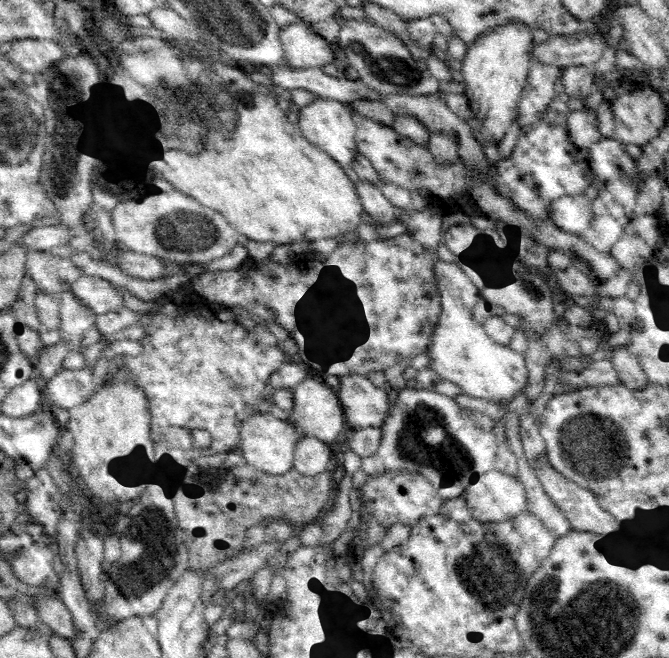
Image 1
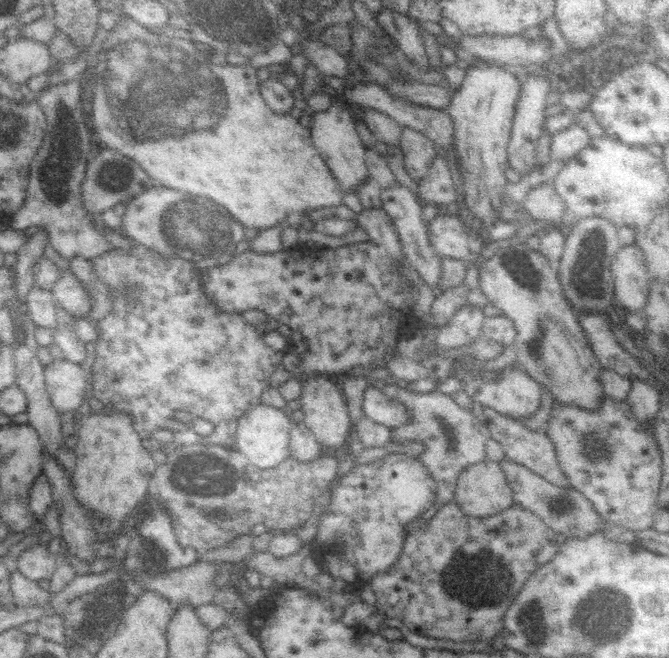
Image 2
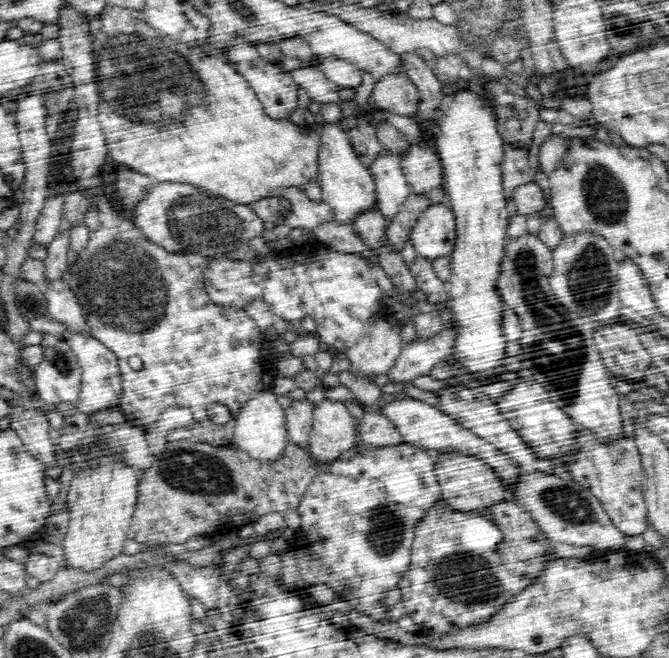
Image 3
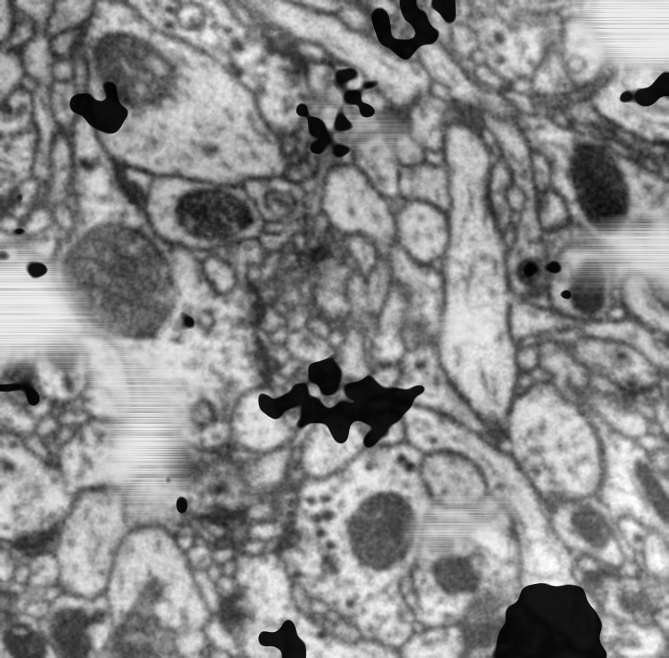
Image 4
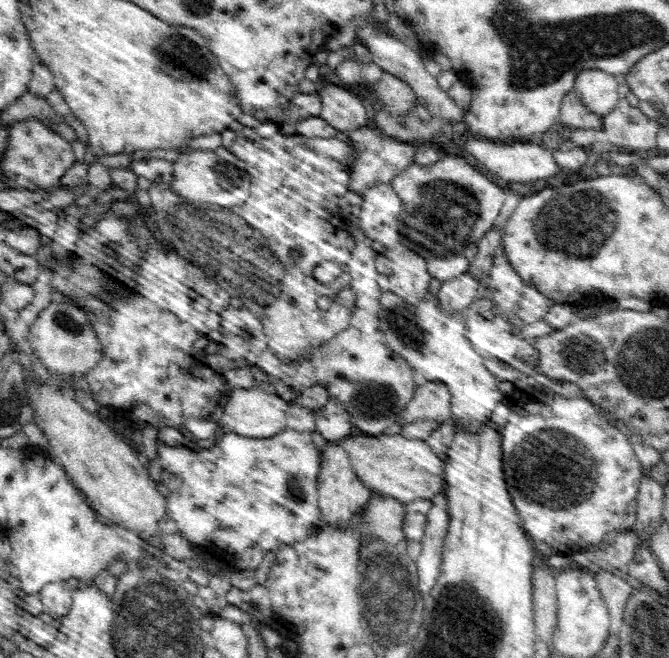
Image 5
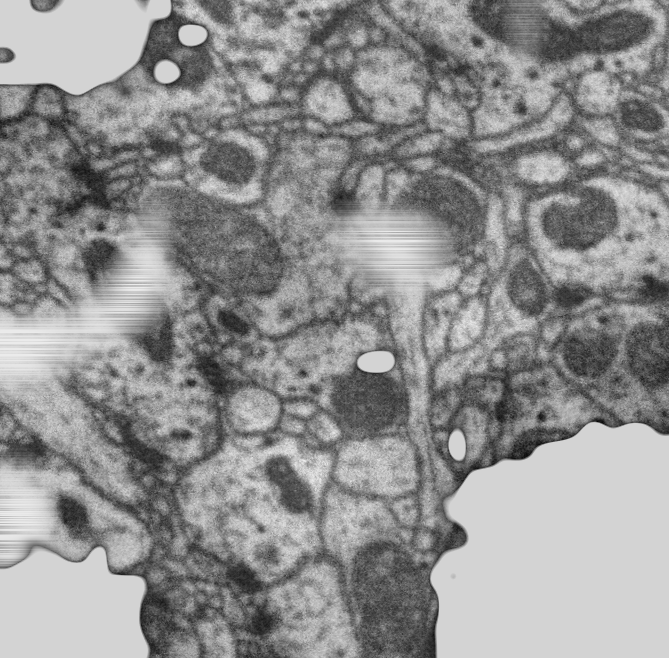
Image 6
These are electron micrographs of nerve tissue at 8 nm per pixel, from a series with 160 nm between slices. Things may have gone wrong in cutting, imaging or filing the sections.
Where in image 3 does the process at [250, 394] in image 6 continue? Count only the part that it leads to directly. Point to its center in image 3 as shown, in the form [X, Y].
[261, 430]

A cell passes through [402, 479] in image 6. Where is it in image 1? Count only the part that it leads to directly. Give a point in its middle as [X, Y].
[493, 497]

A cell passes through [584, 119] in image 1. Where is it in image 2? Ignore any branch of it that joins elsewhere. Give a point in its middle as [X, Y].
[565, 145]

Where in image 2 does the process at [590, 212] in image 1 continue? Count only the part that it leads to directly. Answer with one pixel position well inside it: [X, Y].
[542, 203]

